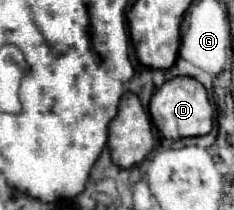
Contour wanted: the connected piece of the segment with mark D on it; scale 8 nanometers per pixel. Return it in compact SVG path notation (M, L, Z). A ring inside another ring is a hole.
M175 77L175 79L163 83L151 97L149 115L151 115L153 125L167 139L183 139L183 137L207 135L212 130L214 122L213 106L207 99L207 91L193 77Z

